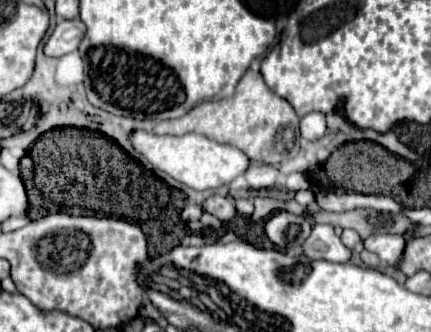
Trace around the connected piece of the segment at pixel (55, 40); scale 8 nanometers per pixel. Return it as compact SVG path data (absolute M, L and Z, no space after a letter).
M80 18L60 20L44 46L44 54L46 56L64 56L68 52L74 52L78 48L78 44L82 42L84 34L86 34L86 26L82 24Z

